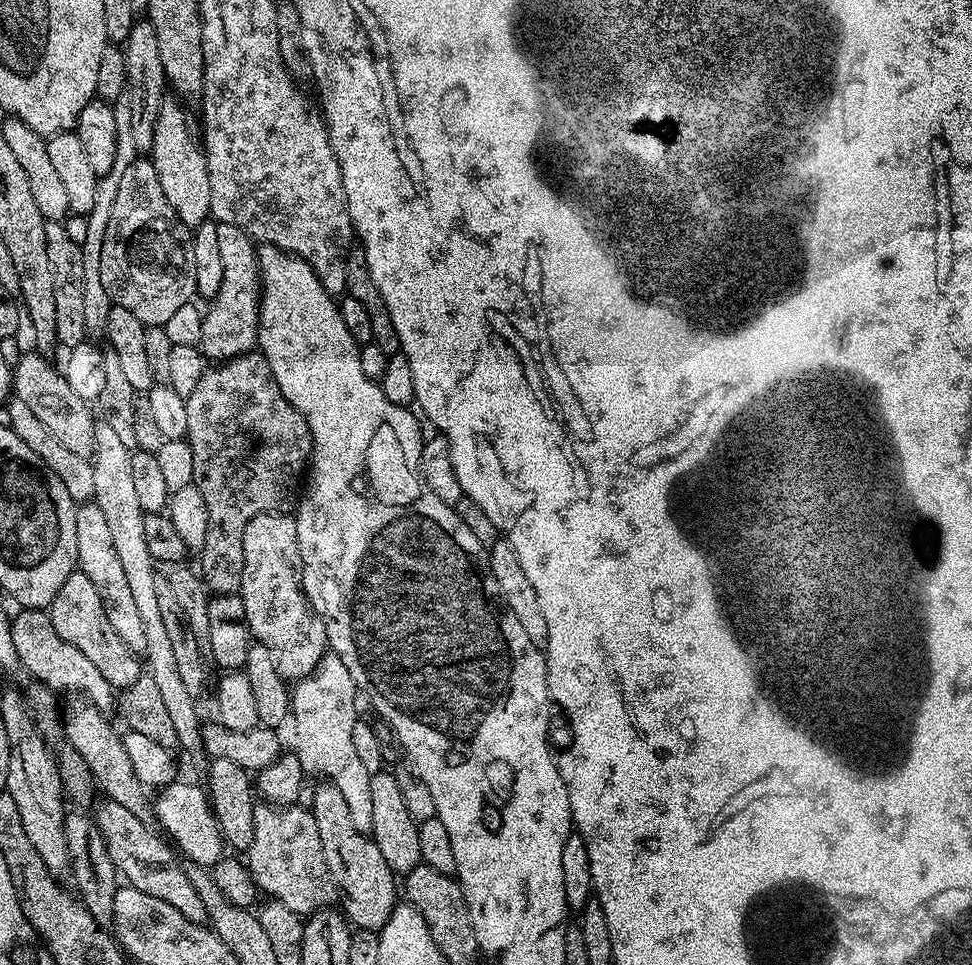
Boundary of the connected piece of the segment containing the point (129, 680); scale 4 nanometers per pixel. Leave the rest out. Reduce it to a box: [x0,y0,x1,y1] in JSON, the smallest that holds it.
[47,570,142,690]

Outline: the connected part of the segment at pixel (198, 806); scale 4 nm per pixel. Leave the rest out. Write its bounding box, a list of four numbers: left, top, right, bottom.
[153,781,224,868]

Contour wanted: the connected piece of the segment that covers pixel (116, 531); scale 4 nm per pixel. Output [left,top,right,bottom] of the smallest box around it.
[90,422,202,753]

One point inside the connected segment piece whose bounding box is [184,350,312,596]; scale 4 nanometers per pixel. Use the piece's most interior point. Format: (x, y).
(236, 398)

